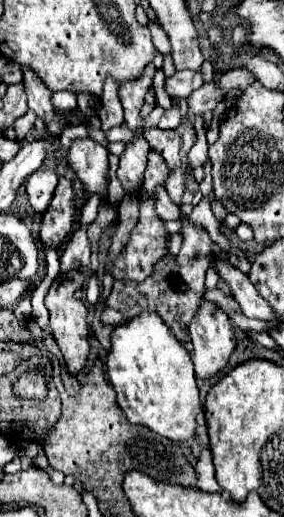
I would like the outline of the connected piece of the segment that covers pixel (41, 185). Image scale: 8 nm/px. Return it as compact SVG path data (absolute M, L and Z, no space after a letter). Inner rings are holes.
M35 171L27 179L27 195L29 195L31 207L37 213L43 213L45 207L49 207L55 187L57 187L57 175L53 171Z

